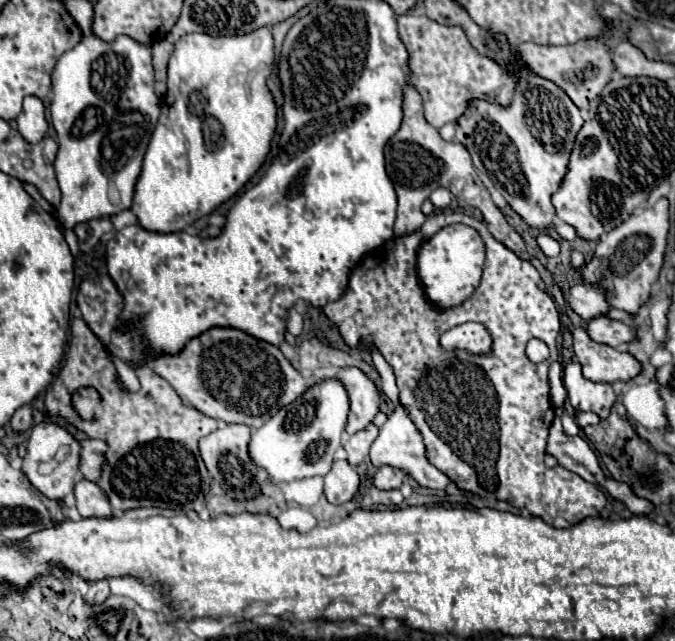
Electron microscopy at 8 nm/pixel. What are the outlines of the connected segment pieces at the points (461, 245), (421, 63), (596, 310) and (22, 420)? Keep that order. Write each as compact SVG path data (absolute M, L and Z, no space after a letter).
M448 225L444 229L440 229L440 233L436 233L436 237L432 237L432 241L426 241L418 249L416 265L418 265L418 273L420 273L424 291L428 293L428 297L432 297L432 301L440 301L440 305L460 305L460 301L464 301L464 297L470 297L472 291L476 289L476 285L480 283L480 273L482 273L482 265L484 265L484 243L472 227Z
M400 15L398 33L408 49L410 83L422 95L424 117L436 129L456 121L468 107L470 99L486 99L508 105L516 79L500 63L480 57L460 27L440 25L426 15Z
M579 284L571 287L566 293L568 305L582 317L592 319L598 315L606 315L608 303L604 301L604 293L590 284Z
M32 405L20 407L20 409L12 415L10 425L12 425L14 431L24 431L24 429L28 429L28 427L32 425Z

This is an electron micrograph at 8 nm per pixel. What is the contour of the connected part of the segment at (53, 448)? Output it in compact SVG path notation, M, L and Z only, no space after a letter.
M40 423L32 429L32 435L26 445L26 455L22 463L22 471L28 477L28 481L48 499L62 499L68 493L72 493L76 477L78 477L78 457L80 457L80 445L78 441L64 429L52 423Z

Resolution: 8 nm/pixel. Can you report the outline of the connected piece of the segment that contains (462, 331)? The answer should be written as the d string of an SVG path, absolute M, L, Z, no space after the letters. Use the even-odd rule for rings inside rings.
M476 323L458 325L450 331L446 331L444 337L440 337L440 345L444 345L444 349L460 347L460 349L468 349L472 353L488 353L490 343L492 341L490 341L484 325L476 325Z

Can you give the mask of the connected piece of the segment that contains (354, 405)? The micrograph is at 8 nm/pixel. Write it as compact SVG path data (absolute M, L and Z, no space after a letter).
M346 367L346 369L338 371L334 375L334 379L338 379L344 385L344 389L348 391L350 415L348 415L348 423L346 423L346 433L354 435L356 431L364 429L378 413L380 399L378 399L376 385L356 367Z

